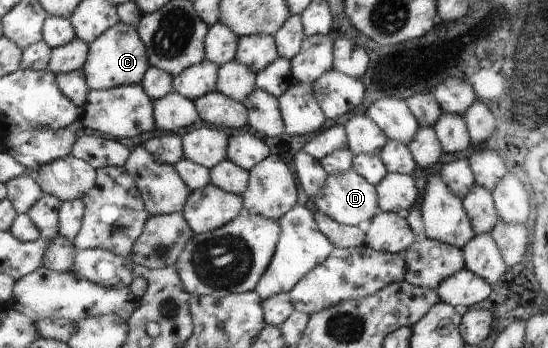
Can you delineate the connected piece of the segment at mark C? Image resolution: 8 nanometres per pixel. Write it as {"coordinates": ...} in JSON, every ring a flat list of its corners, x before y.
{"coordinates":[[120,21,91,44,89,61,84,69,90,88,110,90,124,85,142,84,151,68,149,47,142,40,141,30]]}

